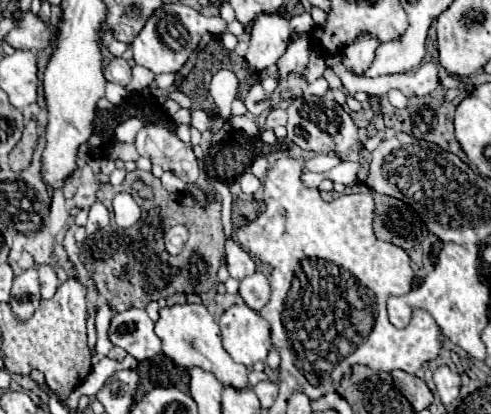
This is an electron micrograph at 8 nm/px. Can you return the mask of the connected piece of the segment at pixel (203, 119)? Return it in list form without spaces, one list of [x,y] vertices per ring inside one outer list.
[[[194,110],[192,112],[191,124],[201,133],[211,128],[211,118],[203,110]]]

